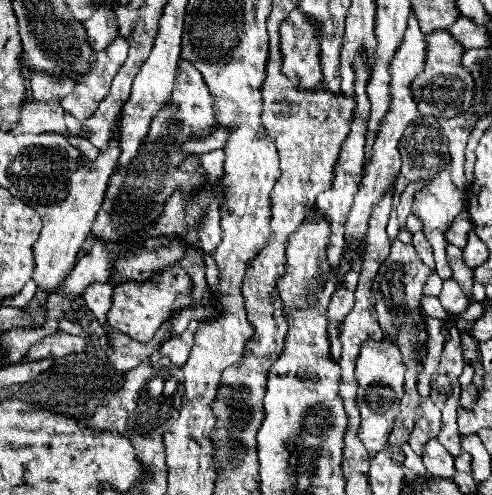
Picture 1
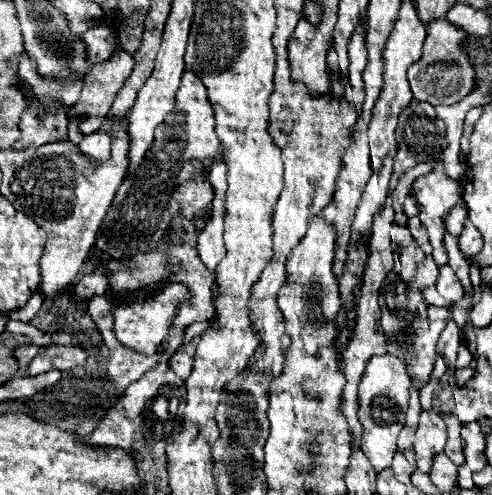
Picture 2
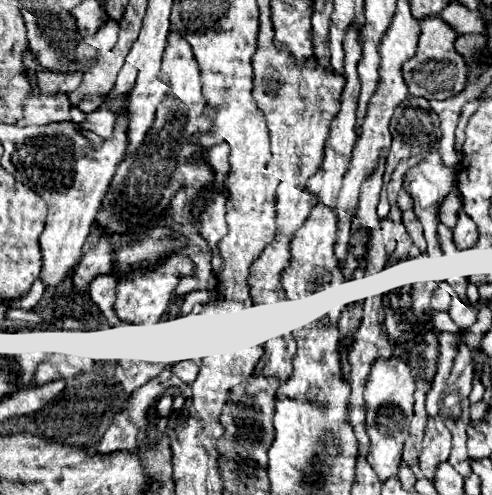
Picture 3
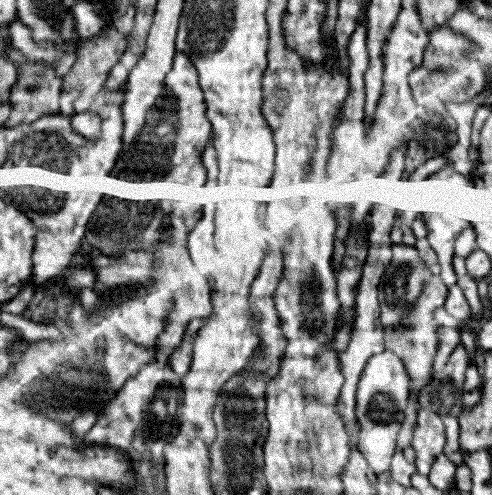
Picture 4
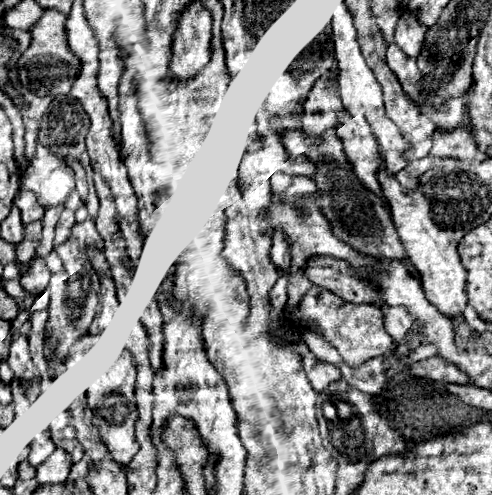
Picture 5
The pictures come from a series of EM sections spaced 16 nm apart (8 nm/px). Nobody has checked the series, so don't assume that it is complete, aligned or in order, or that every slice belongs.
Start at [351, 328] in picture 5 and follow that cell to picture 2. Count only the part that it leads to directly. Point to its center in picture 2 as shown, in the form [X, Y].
[143, 324]

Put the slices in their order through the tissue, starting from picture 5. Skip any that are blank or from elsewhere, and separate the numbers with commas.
5, 1, 3, 2, 4

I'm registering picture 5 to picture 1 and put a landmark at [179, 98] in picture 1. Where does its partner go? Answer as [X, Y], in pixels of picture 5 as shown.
[335, 105]

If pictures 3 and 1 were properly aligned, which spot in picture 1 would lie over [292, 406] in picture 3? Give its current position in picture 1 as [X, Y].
[282, 384]

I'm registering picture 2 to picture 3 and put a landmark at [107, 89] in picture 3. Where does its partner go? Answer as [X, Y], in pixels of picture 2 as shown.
[106, 110]

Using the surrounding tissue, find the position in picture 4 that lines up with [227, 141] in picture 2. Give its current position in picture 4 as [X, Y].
[218, 124]

